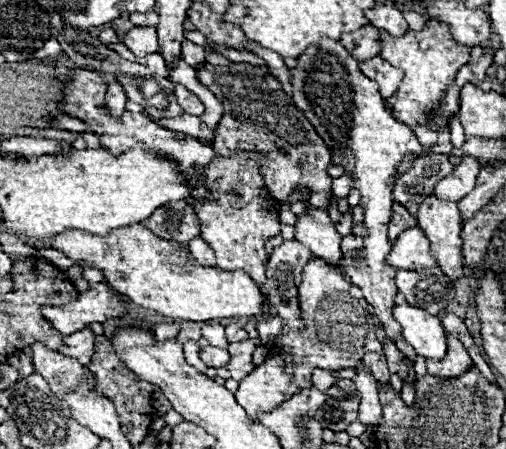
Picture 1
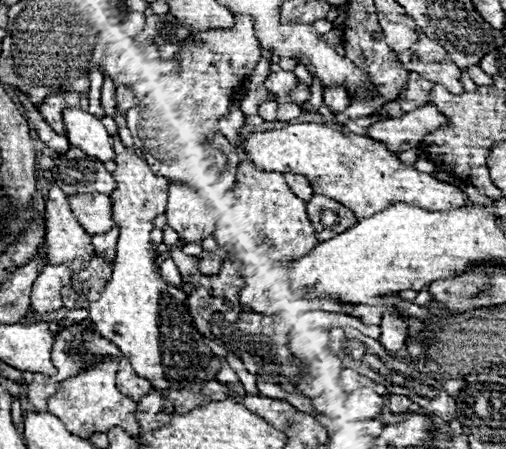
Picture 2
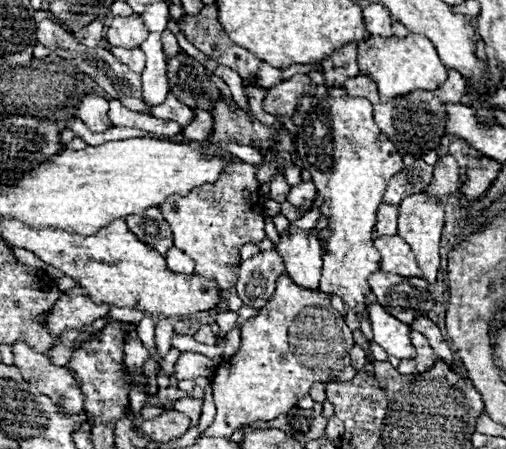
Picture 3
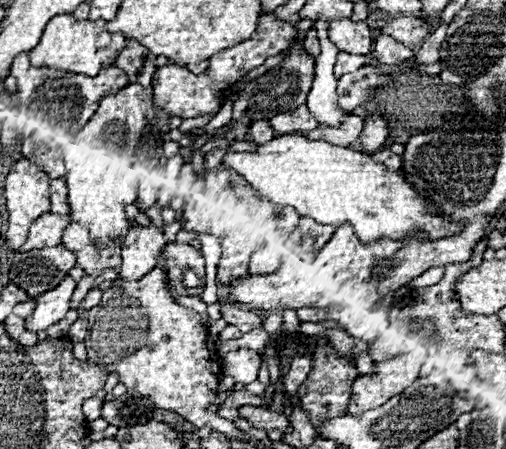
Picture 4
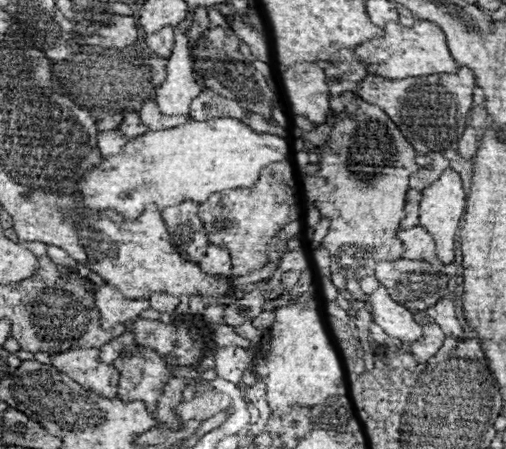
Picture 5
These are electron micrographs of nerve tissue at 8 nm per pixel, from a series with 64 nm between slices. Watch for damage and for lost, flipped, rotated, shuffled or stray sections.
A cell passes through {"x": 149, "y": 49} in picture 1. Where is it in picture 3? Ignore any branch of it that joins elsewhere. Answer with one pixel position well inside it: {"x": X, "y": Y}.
{"x": 122, "y": 33}

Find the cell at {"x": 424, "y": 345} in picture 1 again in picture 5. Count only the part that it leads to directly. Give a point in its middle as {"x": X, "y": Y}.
{"x": 396, "y": 321}

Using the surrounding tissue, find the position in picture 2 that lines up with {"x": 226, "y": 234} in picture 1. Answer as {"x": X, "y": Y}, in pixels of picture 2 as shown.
{"x": 276, "y": 208}

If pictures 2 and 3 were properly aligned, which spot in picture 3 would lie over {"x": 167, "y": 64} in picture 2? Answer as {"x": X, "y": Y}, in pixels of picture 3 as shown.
{"x": 301, "y": 389}

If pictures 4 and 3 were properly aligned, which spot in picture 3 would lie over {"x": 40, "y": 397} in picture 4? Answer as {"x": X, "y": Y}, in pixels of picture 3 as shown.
{"x": 389, "y": 420}

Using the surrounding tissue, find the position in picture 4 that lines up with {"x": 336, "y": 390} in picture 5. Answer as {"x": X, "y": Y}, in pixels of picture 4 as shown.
{"x": 136, "y": 387}

